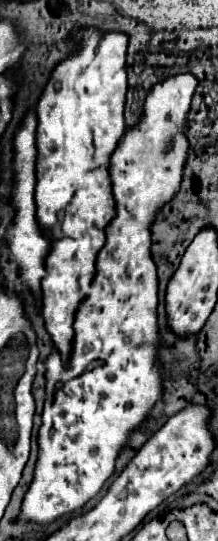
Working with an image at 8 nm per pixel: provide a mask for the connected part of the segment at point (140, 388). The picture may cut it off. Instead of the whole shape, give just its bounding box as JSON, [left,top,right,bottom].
[20,74,198,524]

